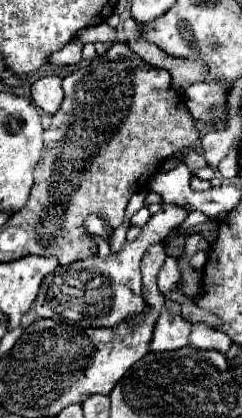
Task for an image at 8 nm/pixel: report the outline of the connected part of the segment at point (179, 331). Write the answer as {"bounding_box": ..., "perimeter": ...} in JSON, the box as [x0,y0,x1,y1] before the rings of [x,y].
{"bounding_box":[150,310,190,352],"perimeter":[[[162,310],[150,340],[150,352],[178,350],[188,344],[188,334],[190,334],[188,320],[184,320],[178,314],[170,314],[168,310]]]}

